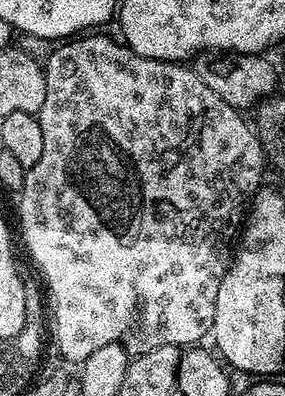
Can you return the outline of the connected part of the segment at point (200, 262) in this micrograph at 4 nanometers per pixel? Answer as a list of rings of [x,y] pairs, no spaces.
[[[84,34],[79,38],[69,39],[67,42],[53,47],[56,49],[49,54],[48,60],[45,59],[43,61],[44,77],[46,78],[46,102],[42,102],[42,110],[38,113],[40,125],[42,126],[42,158],[38,158],[38,162],[33,168],[25,171],[24,186],[18,192],[18,197],[20,197],[20,216],[18,216],[18,222],[22,226],[22,234],[19,239],[24,243],[25,250],[32,255],[33,262],[31,261],[31,263],[34,265],[35,271],[42,277],[42,284],[47,292],[46,300],[50,305],[51,319],[52,316],[56,319],[56,325],[53,328],[51,325],[50,328],[51,339],[52,336],[56,339],[56,348],[66,359],[76,360],[75,362],[83,362],[86,358],[90,358],[90,354],[94,354],[94,350],[98,350],[102,346],[110,346],[111,344],[121,344],[128,351],[129,357],[134,357],[140,356],[143,352],[154,350],[158,346],[166,346],[167,344],[192,346],[197,342],[203,341],[200,339],[203,336],[207,337],[211,333],[212,323],[214,322],[214,306],[218,306],[218,286],[222,286],[222,278],[226,274],[228,265],[234,255],[234,241],[241,231],[246,209],[252,197],[256,195],[256,189],[261,187],[263,180],[260,179],[264,176],[264,168],[266,169],[264,148],[260,145],[260,139],[256,137],[253,125],[249,121],[247,124],[240,117],[243,116],[241,109],[222,102],[222,98],[218,98],[218,94],[214,94],[214,90],[210,90],[210,86],[206,86],[206,82],[202,82],[198,78],[198,74],[191,67],[170,60],[142,58],[142,54],[134,54],[134,50],[130,50],[128,45],[119,39],[116,39],[116,41],[111,40],[108,36],[96,35],[100,34]]]

